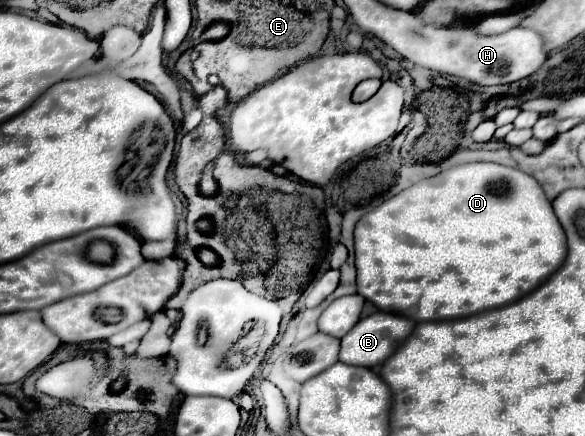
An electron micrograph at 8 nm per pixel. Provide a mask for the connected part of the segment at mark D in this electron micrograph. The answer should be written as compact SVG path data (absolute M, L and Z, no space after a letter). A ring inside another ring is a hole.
M464 163L436 177L422 179L368 211L356 223L354 249L358 295L374 303L380 311L406 315L414 321L438 321L470 317L528 295L564 263L566 237L550 201L534 177L498 163ZM540 225L552 225L552 257L516 257L516 237L536 237ZM448 243L460 251L448 251Z

